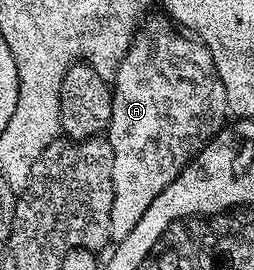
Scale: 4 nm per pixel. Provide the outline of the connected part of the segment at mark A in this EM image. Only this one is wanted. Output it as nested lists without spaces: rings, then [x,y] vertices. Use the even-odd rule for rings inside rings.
[[[149,17],[148,27],[146,22],[143,28],[137,29],[111,83],[112,115],[106,137],[114,152],[114,204],[110,208],[110,238],[116,244],[134,232],[138,220],[146,216],[146,208],[158,200],[161,192],[184,171],[193,156],[219,130],[224,129],[230,118],[228,93],[216,74],[208,49],[195,37],[173,29],[167,17],[159,17]]]

